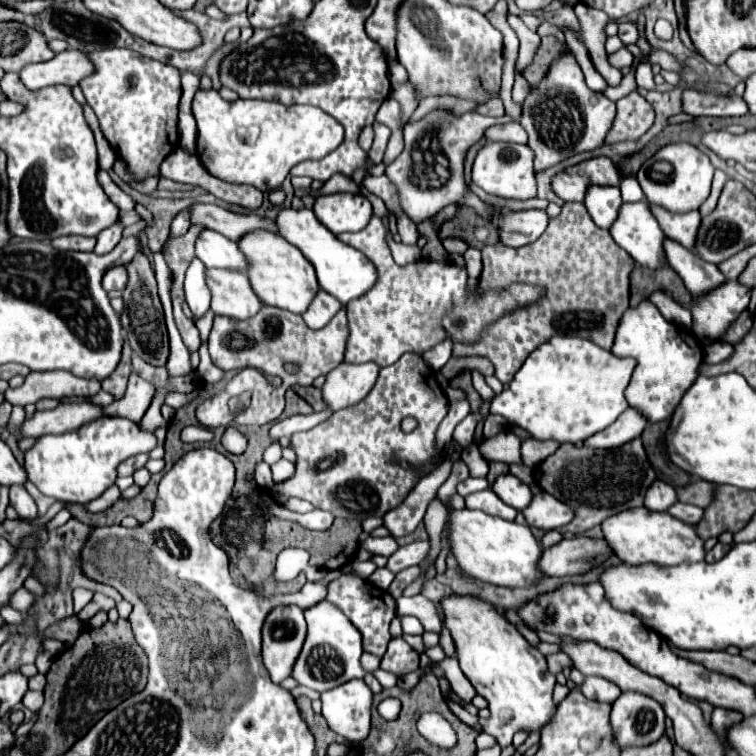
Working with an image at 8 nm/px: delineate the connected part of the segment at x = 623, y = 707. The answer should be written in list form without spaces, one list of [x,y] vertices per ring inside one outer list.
[[[623,692],[611,710],[611,730],[619,748],[649,746],[665,734],[665,712],[659,702],[639,692]]]

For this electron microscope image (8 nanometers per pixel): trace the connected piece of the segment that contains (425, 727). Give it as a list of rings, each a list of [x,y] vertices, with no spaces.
[[[425,712],[417,720],[419,734],[439,748],[453,748],[457,744],[457,734],[451,728],[451,724],[437,712]]]

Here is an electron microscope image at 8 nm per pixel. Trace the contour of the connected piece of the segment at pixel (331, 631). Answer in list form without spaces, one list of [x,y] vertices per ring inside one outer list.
[[[321,600],[309,608],[303,610],[305,622],[307,622],[307,636],[303,642],[303,648],[299,652],[299,658],[293,664],[291,676],[317,692],[327,692],[331,688],[337,688],[353,678],[363,678],[365,670],[361,668],[361,634],[359,630],[347,620],[347,616],[329,600]]]

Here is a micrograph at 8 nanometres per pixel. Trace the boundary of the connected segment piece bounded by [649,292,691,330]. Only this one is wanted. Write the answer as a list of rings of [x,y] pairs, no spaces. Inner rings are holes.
[[[653,292],[649,300],[663,312],[665,320],[673,322],[679,328],[687,328],[687,330],[691,328],[691,312],[683,308],[679,302],[675,302],[673,298],[669,298],[665,292]]]

